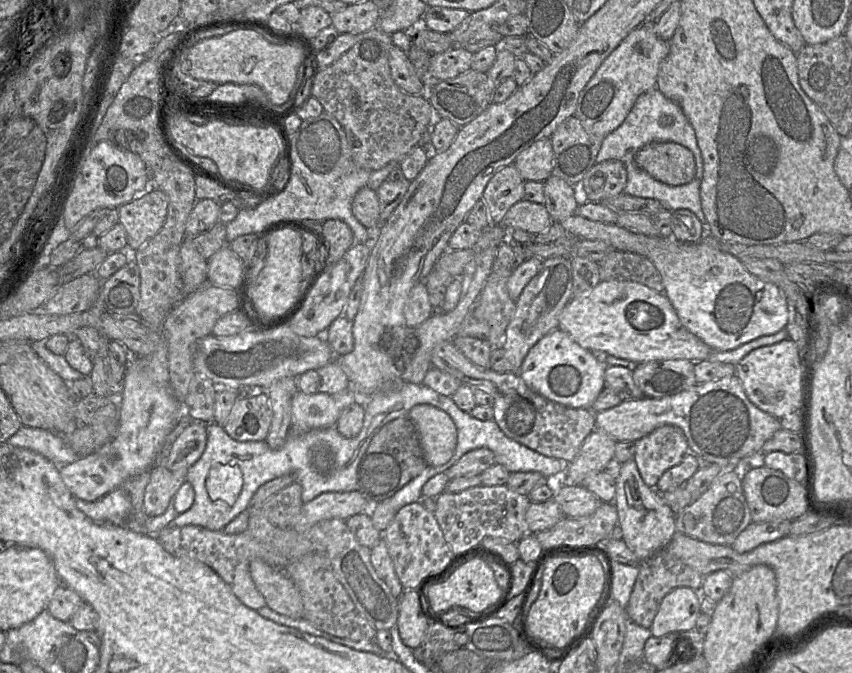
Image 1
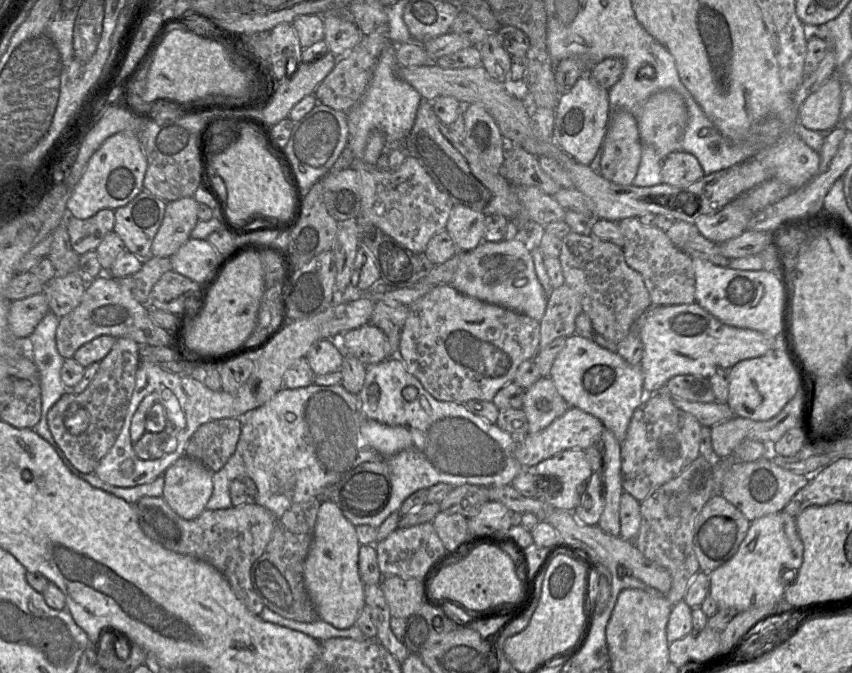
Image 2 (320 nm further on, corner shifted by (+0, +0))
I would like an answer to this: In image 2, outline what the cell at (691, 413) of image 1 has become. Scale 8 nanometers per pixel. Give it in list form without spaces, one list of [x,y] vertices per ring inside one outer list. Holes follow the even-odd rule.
[[[570,406],[562,416],[555,419],[545,429],[534,434],[527,434],[522,438],[516,438],[514,457],[524,469],[531,468],[564,450],[585,450],[592,445],[596,445],[603,430],[604,425],[597,417]]]

